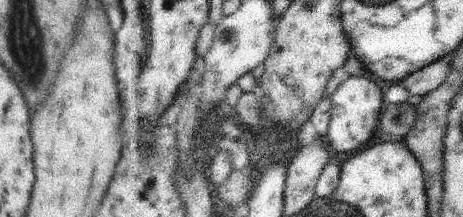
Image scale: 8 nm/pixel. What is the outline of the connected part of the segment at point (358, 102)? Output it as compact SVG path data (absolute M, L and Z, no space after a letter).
M368 75L363 78L351 77L345 81L332 96L333 117L328 139L331 146L340 154L348 154L362 150L374 134L380 131L381 118L385 108L384 90L380 84L370 80Z

